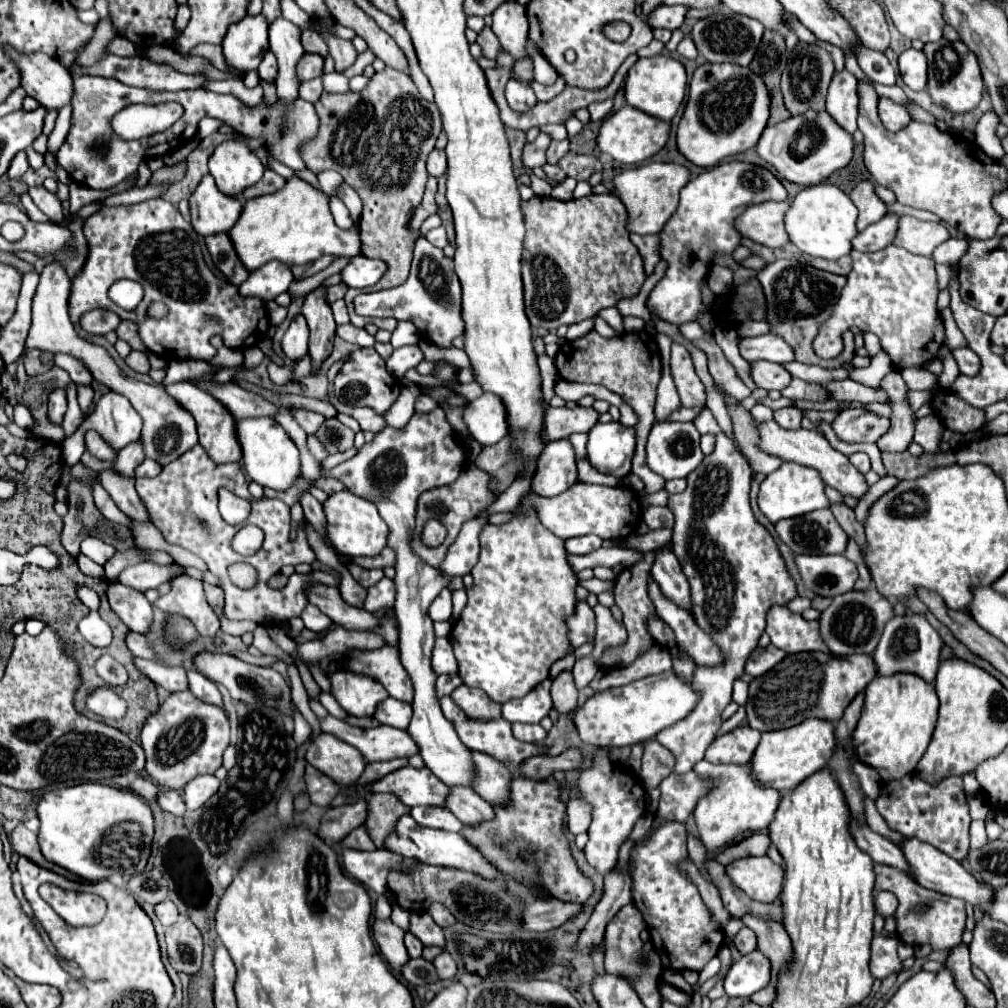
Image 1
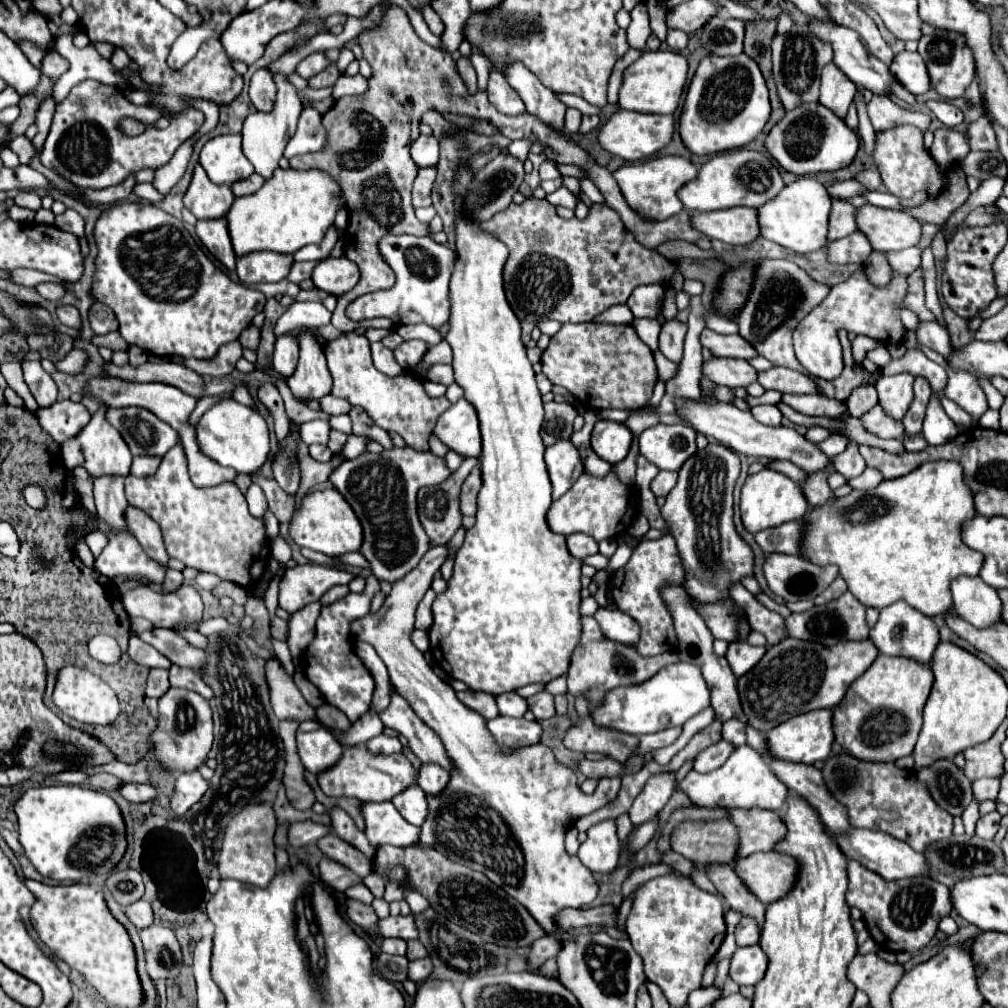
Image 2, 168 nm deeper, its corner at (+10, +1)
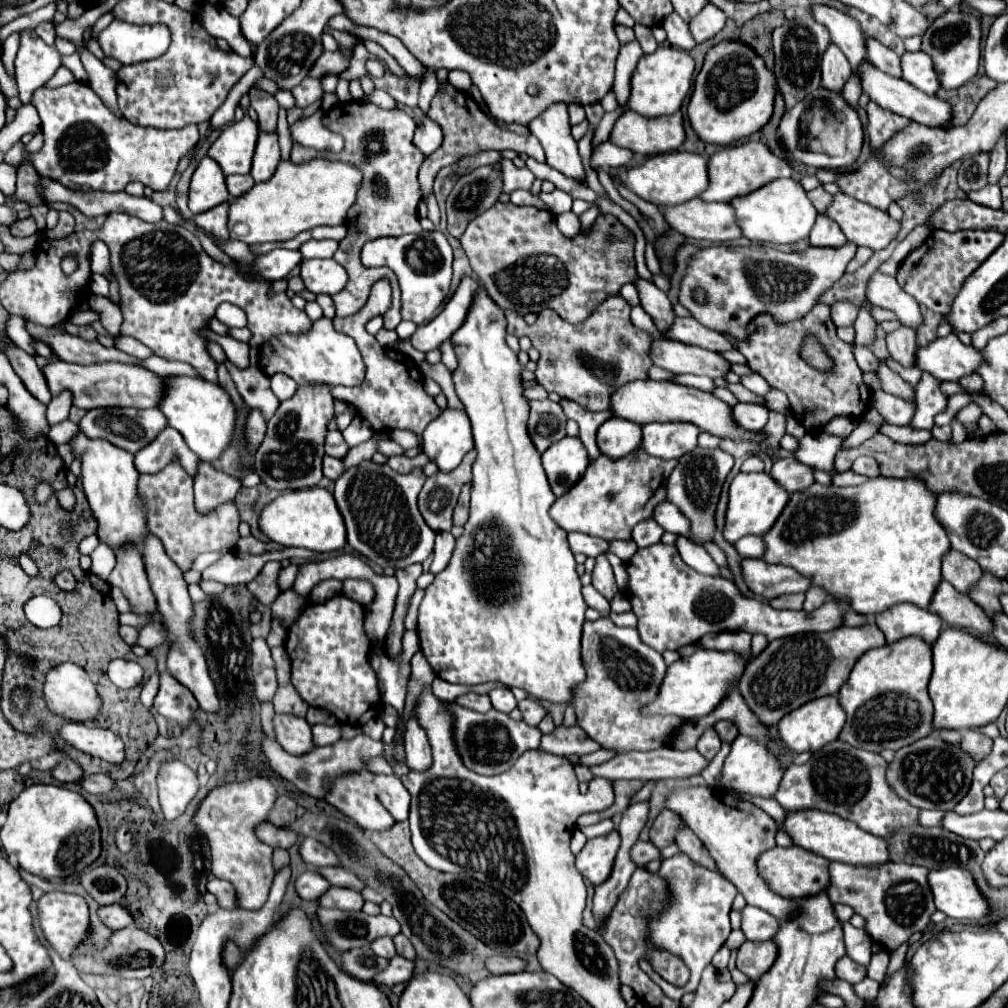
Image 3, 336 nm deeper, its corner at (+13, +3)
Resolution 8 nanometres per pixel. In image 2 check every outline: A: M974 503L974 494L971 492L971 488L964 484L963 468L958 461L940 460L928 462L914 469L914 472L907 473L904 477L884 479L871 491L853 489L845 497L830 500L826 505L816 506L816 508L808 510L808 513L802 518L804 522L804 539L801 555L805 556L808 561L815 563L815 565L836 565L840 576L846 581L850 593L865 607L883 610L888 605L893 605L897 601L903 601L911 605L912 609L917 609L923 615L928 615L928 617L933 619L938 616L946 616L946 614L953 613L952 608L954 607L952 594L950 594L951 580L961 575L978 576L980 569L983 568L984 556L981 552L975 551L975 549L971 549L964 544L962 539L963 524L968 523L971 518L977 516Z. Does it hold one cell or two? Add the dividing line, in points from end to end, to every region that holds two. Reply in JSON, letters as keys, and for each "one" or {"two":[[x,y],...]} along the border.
{"A":"one"}

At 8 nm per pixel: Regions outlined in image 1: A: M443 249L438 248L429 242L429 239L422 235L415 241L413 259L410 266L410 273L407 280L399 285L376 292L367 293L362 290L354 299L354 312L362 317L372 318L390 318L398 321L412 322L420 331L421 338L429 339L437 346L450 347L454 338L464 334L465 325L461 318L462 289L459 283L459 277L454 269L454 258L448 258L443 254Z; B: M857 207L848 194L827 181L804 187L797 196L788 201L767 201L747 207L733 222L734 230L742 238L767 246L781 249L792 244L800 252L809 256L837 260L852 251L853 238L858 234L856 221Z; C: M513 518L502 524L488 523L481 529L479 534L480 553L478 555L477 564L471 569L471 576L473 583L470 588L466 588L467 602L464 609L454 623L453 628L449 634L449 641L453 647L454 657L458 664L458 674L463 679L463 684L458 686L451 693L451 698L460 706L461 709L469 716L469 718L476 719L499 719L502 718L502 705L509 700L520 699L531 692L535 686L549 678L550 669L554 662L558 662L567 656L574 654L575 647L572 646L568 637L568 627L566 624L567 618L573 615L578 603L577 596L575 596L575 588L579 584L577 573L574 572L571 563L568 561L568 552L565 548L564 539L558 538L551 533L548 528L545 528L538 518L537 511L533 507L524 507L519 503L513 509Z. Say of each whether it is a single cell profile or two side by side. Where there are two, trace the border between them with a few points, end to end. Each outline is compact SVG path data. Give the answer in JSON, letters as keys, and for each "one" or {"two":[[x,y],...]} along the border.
{"A":"one","B":{"two":[[789,200],[788,208],[784,212],[783,224],[790,243]]},"C":{"two":[[463,684],[480,688],[494,701],[502,704]]}}

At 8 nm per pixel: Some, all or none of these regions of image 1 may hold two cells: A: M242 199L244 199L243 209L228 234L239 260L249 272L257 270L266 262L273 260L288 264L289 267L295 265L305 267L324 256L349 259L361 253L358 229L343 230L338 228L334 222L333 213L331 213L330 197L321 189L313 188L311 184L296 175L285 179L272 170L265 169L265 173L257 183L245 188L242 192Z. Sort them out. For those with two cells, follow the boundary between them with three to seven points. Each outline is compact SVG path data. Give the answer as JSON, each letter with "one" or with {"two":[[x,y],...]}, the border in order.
{"A":{"two":[[286,179],[284,185],[279,189],[244,201]]}}

